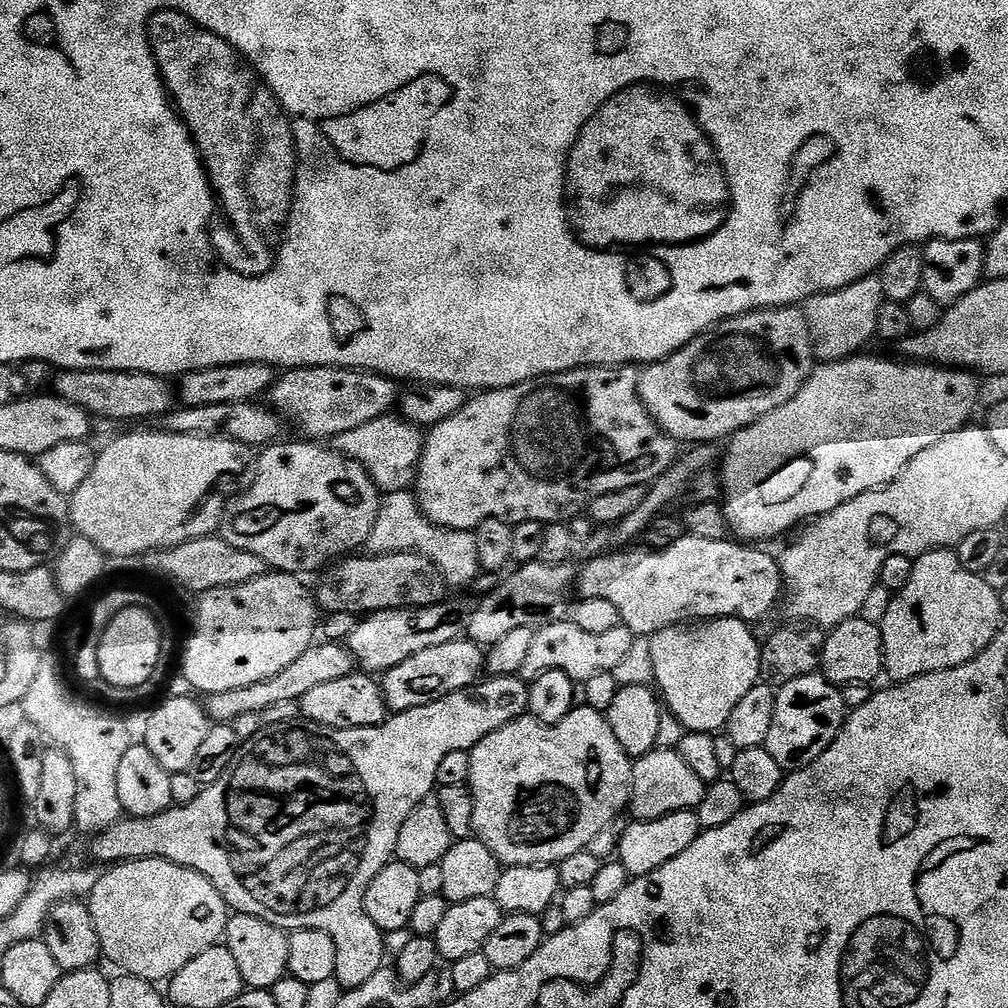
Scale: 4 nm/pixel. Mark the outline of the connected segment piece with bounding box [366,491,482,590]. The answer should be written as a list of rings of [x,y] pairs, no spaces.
[[[411,491],[389,492],[381,499],[378,518],[374,522],[374,530],[370,530],[366,548],[373,556],[396,553],[425,556],[440,568],[442,578],[452,590],[464,587],[467,589],[482,572],[478,562],[478,538],[475,531],[438,526],[433,520],[426,518]]]

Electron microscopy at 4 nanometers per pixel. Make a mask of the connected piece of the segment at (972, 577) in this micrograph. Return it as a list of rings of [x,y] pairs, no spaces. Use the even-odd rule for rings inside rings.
[[[955,551],[927,552],[915,557],[914,574],[910,574],[910,582],[906,582],[901,592],[893,595],[890,610],[886,610],[886,618],[879,624],[884,643],[886,676],[889,676],[889,681],[903,682],[970,662],[992,644],[1002,627],[1000,615],[1002,609],[998,593],[990,590],[983,575],[966,570]]]

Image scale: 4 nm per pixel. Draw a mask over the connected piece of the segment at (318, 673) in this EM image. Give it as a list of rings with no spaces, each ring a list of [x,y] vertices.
[[[316,642],[305,650],[302,658],[298,658],[298,662],[290,662],[286,670],[274,674],[274,678],[266,682],[254,682],[254,686],[242,686],[238,690],[207,693],[202,700],[204,713],[209,721],[218,724],[231,724],[232,721],[242,718],[242,714],[260,716],[262,712],[269,710],[270,706],[279,705],[282,702],[299,702],[308,691],[323,686],[325,682],[334,682],[337,678],[351,676],[357,668],[355,656],[343,643]]]

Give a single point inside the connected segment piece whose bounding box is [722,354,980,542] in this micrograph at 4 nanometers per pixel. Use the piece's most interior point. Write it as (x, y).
(856, 424)

